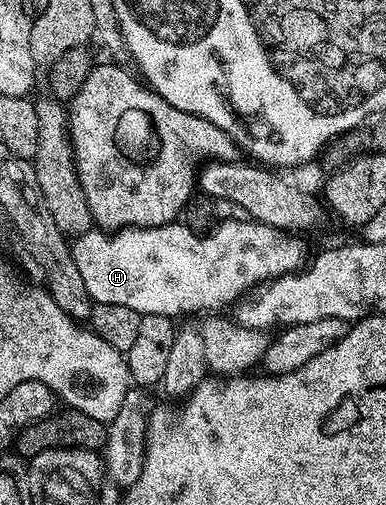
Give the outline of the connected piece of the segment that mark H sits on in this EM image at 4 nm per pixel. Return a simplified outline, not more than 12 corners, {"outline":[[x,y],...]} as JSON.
{"outline":[[246,219],[72,242],[96,304],[224,310],[307,261]]}

